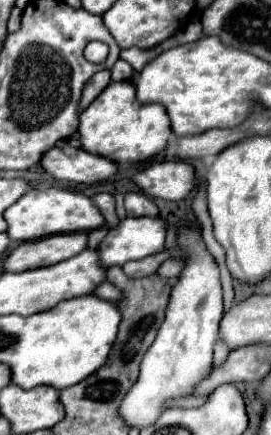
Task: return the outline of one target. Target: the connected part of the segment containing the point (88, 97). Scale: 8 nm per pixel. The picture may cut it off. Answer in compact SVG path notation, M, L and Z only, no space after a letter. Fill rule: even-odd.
M103 69L103 71L97 71L89 81L87 81L87 85L85 85L85 89L83 89L83 99L81 99L81 111L107 87L111 83L111 73L107 71L107 69Z

